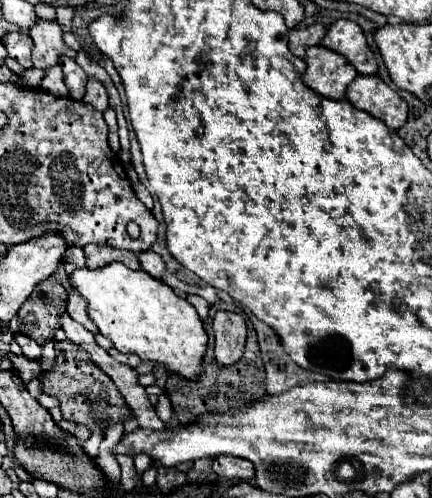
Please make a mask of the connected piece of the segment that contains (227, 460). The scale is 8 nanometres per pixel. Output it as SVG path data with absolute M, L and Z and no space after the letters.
M218 456L212 464L212 470L222 476L222 478L230 478L230 480L252 480L254 478L254 466L248 460L242 458L232 458L232 456Z

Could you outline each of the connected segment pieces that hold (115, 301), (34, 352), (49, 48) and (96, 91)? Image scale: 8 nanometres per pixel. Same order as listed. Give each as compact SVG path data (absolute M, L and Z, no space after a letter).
M112 262L98 270L74 270L70 284L88 300L88 314L100 334L112 340L118 352L136 354L142 362L166 368L186 380L202 376L202 360L208 348L208 336L194 306L180 298L170 286L152 278L144 270L130 270Z
M16 334L16 342L20 344L22 354L24 354L28 360L40 360L40 358L42 358L42 348L40 348L34 340L30 340L28 336Z
M38 20L38 24L28 32L34 40L34 48L32 48L32 62L34 68L52 68L58 64L60 56L68 56L75 58L77 52L68 48L62 40L62 28L58 22L46 22L46 20Z
M88 78L88 84L86 84L86 96L84 96L84 102L94 106L96 110L104 112L108 108L108 92L104 88L104 84L96 78Z

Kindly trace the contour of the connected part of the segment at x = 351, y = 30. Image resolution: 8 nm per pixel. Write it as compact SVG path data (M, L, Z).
M336 20L328 28L322 46L348 58L348 62L358 70L358 74L376 74L376 58L370 52L366 38L356 22Z

